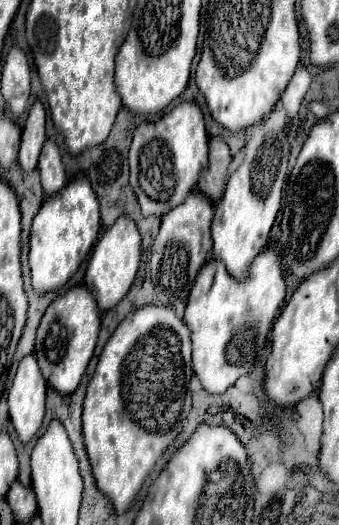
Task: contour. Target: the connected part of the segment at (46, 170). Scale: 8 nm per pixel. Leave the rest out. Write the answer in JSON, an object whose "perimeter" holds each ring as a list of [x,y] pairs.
{"perimeter":[[[46,139],[42,147],[38,171],[42,175],[42,187],[46,195],[56,195],[66,185],[66,173],[60,159],[60,149],[54,139]]]}

